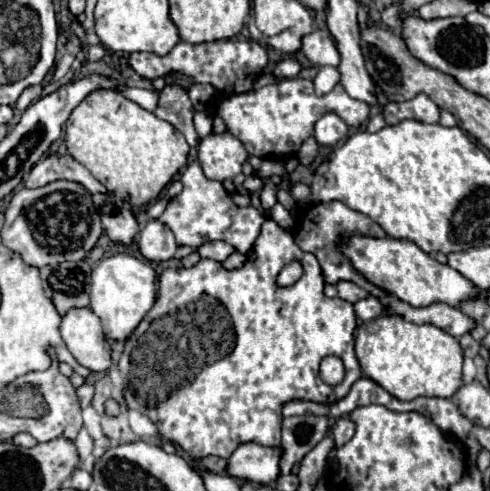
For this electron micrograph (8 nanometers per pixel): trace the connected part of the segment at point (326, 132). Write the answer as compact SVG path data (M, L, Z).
M334 112L324 114L324 116L316 122L314 138L318 140L320 146L334 146L334 144L338 144L346 134L348 134L348 124L344 124L344 120L340 120L340 116L336 116Z

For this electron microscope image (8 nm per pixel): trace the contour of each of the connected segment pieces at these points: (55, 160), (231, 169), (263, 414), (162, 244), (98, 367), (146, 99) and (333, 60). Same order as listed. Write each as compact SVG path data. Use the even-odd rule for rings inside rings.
M52 154L44 160L40 160L30 174L24 178L26 188L40 188L56 180L72 180L82 184L84 188L98 192L98 194L112 194L108 188L104 188L84 166L80 166L72 156L68 154Z
M230 132L208 134L198 144L198 160L210 180L224 182L242 172L242 164L248 160L248 150Z
M272 218L264 222L254 252L248 254L240 270L230 272L216 260L200 260L192 268L166 268L158 278L154 308L126 340L126 352L130 354L128 392L138 410L158 426L160 436L178 444L194 460L212 454L228 458L244 442L280 446L282 406L286 402L312 400L334 404L362 376L354 354L354 308L346 300L328 298L324 286L326 280L316 258L304 254L292 234ZM298 252L304 274L292 286L278 286L278 274L284 266L298 260ZM330 354L338 356L346 368L344 380L336 386L324 384L318 374L320 360Z
M150 220L144 230L140 232L138 238L138 246L140 252L146 260L152 262L162 262L162 260L170 260L176 254L176 240L172 236L172 230L160 222L160 220Z
M74 308L62 316L60 334L78 364L92 372L106 372L110 368L110 344L98 316L90 308Z
M120 86L118 88L120 94L124 94L126 98L130 98L132 102L136 102L138 106L142 106L144 110L154 112L158 108L158 98L160 92L152 92L152 90L142 90L142 88L130 88L130 86Z
M316 30L302 40L302 54L316 66L338 66L340 52L328 30Z

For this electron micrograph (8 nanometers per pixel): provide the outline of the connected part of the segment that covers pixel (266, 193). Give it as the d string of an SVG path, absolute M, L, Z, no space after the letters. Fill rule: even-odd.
M263 186L260 192L261 206L264 210L264 214L269 216L270 208L274 205L274 202L277 199L277 188L272 186Z

